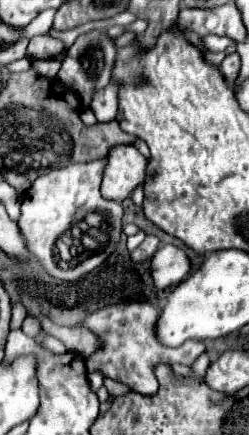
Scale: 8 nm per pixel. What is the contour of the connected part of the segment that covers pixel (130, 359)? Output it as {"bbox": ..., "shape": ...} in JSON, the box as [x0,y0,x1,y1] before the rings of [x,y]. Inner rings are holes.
{"bbox":[82,302,204,396],"shape":[[[144,302],[106,306],[90,314],[82,322],[82,326],[96,332],[104,340],[104,348],[90,356],[92,362],[88,362],[88,372],[94,372],[100,368],[108,378],[128,386],[132,392],[152,396],[155,394],[155,387],[149,386],[152,386],[152,368],[156,364],[192,366],[194,360],[204,352],[204,344],[198,340],[186,340],[186,344],[176,348],[164,346],[156,336],[156,320],[158,320],[156,308]]]}

